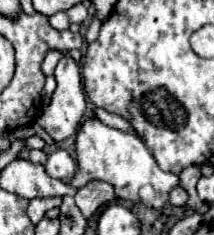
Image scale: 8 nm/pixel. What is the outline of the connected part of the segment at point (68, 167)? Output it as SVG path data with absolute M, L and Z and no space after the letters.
M56 150L48 156L44 168L46 168L48 176L68 182L76 172L76 160L66 150Z

